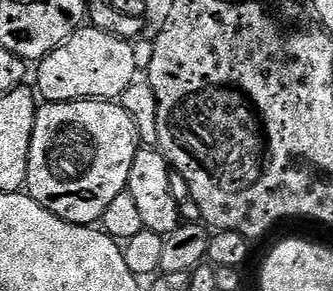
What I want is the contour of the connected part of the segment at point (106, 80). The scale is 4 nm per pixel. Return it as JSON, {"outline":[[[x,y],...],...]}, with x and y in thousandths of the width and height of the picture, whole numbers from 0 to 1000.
{"outline":[[[249,96],[111,216],[117,326],[138,351],[264,351],[363,340],[417,251],[396,196],[396,155],[309,103]]]}

